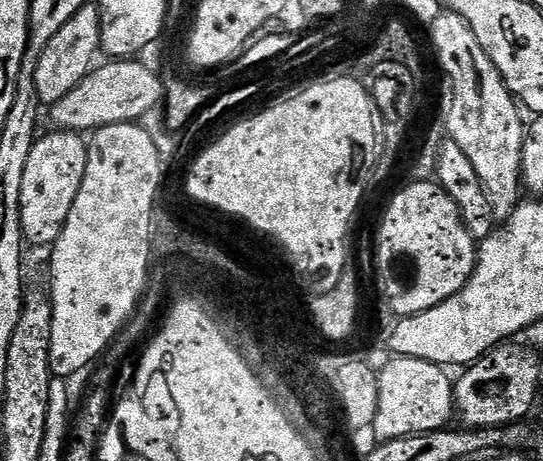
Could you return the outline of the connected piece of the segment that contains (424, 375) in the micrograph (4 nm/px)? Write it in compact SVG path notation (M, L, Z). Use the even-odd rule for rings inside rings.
M415 358L389 359L386 367L381 367L378 376L378 407L372 433L379 443L391 442L397 438L407 438L410 434L427 434L433 430L444 430L451 425L450 417L455 417L454 382L443 367L428 360Z

